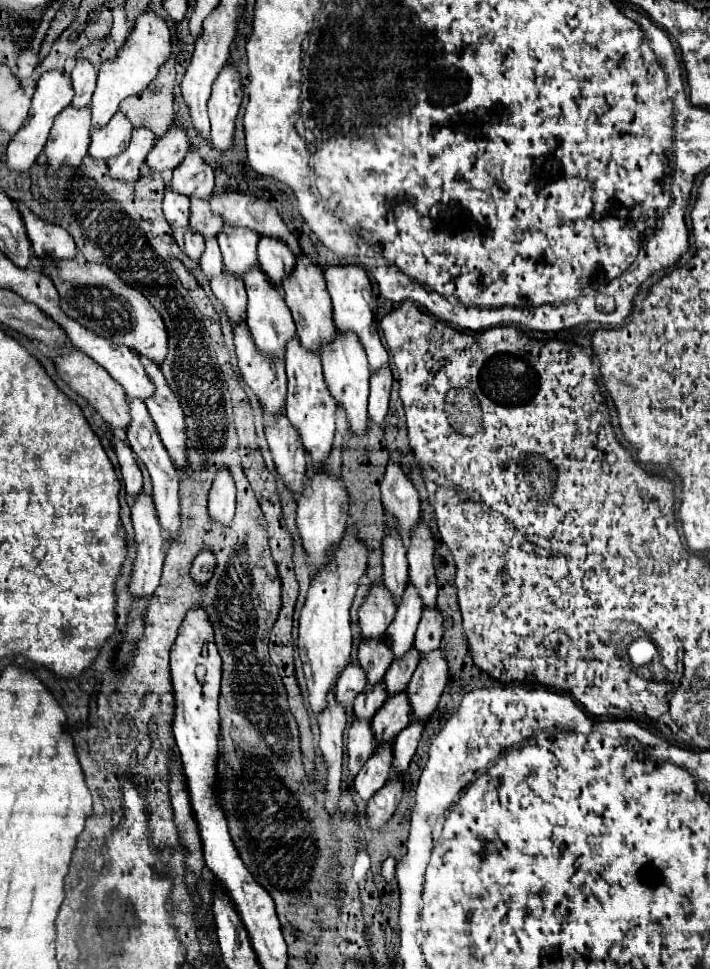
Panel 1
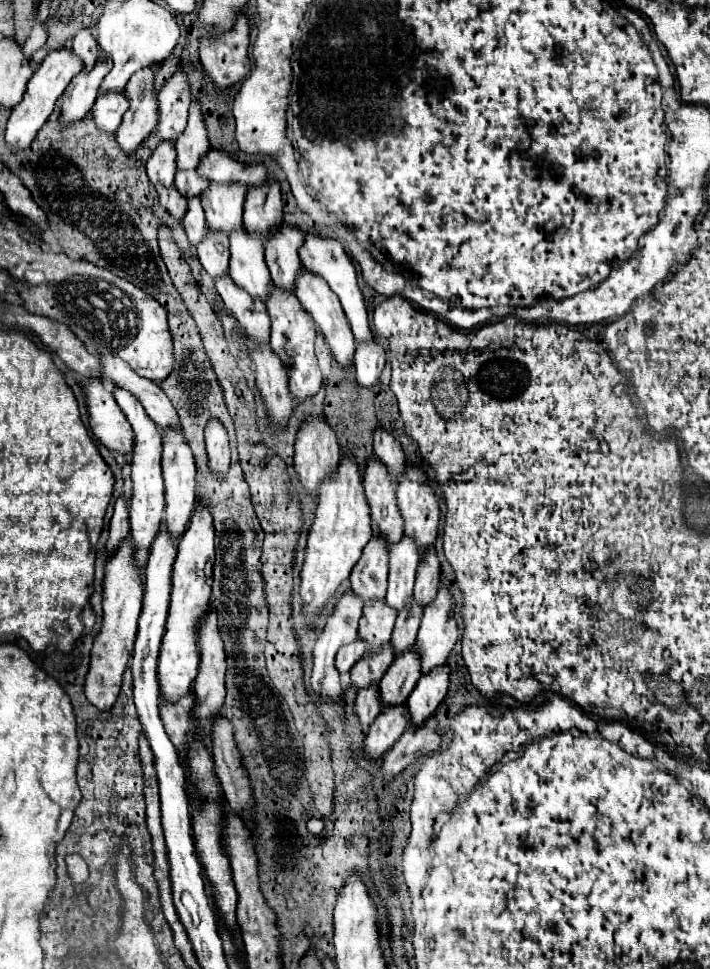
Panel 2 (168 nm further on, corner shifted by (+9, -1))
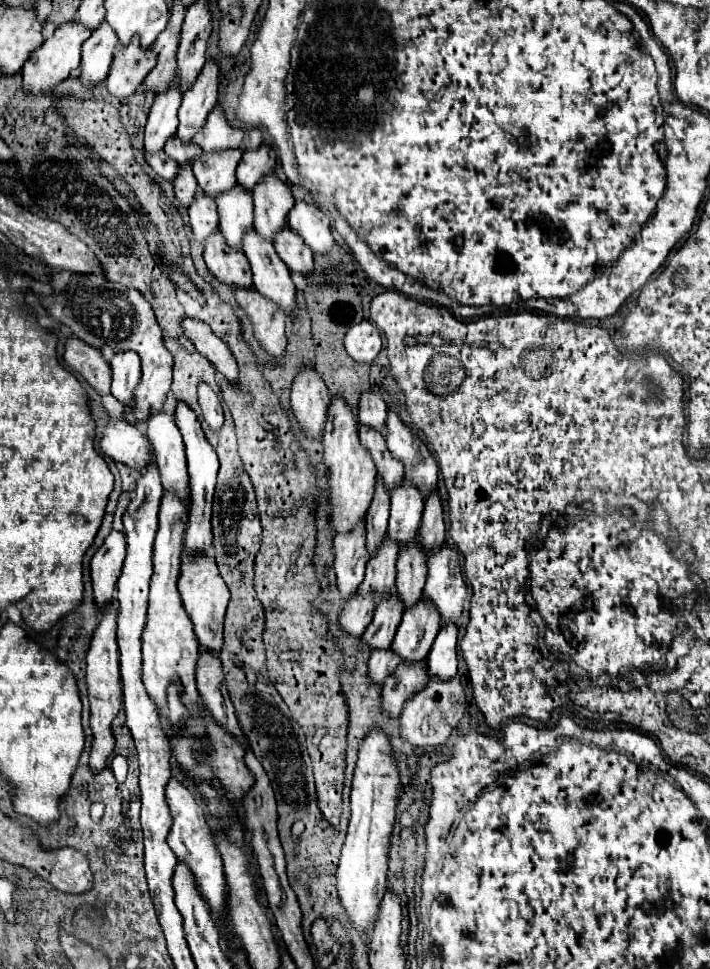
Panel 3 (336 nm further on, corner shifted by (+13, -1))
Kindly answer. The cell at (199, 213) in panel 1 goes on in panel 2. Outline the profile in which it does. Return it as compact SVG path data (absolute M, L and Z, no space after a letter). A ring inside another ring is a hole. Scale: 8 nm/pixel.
M178 171L174 183L188 199L192 199L194 195L200 195L208 185L208 181L200 177L198 171Z

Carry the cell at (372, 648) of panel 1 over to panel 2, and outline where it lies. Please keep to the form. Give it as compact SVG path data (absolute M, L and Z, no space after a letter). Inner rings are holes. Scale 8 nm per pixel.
M374 601L374 605L364 605L358 635L370 645L382 645L390 641L394 629L396 613L384 601Z

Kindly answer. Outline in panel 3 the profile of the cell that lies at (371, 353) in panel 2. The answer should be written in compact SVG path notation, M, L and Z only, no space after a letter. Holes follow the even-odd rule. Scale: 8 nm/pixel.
M362 321L362 323L354 325L354 327L346 333L346 337L344 337L344 347L346 347L348 355L350 355L354 361L372 365L372 361L376 359L376 355L378 355L380 349L382 349L380 331L378 331L372 323Z

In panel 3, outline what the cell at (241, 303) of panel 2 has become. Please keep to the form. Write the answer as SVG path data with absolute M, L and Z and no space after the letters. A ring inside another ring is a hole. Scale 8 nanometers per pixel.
M220 231L206 243L204 261L208 271L220 281L234 289L254 289L250 265L244 253L234 253L234 249L226 249L226 241L222 241Z

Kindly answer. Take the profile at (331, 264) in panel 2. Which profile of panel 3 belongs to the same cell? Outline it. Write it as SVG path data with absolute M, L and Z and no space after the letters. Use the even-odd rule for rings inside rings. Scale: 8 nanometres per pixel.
M296 201L294 213L290 213L290 229L304 239L314 255L324 257L334 247L334 237L330 231L328 217L314 205Z

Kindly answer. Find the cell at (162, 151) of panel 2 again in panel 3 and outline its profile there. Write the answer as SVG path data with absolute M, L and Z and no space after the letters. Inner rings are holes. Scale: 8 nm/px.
M174 85L158 97L158 101L152 103L148 123L146 123L146 139L144 139L144 151L146 153L160 153L168 139L174 137L178 127L178 107L180 107L182 93L174 89Z

